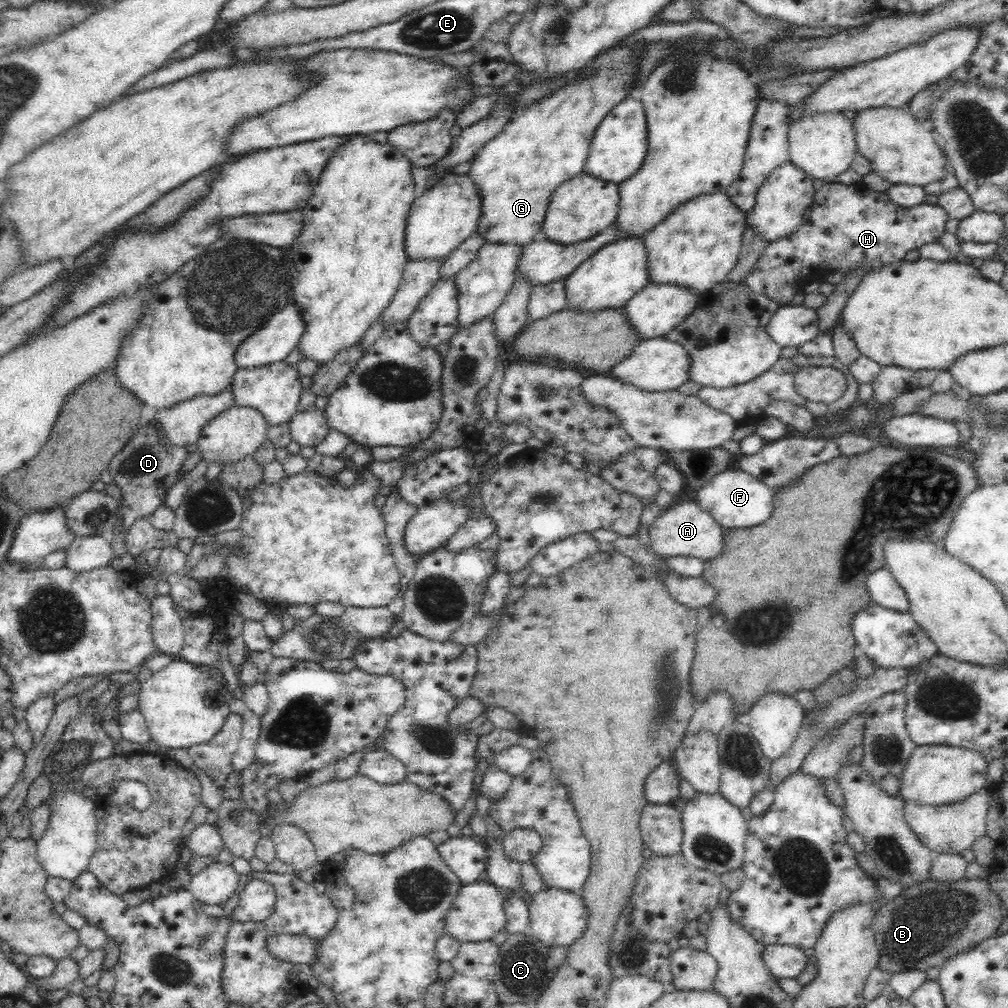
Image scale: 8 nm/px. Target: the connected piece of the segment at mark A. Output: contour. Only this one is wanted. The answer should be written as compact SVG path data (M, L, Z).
M680 502L672 508L664 508L663 514L659 515L647 528L649 537L648 550L652 555L661 557L691 556L704 560L710 560L720 552L724 530L712 519L712 516L698 507L696 502Z

